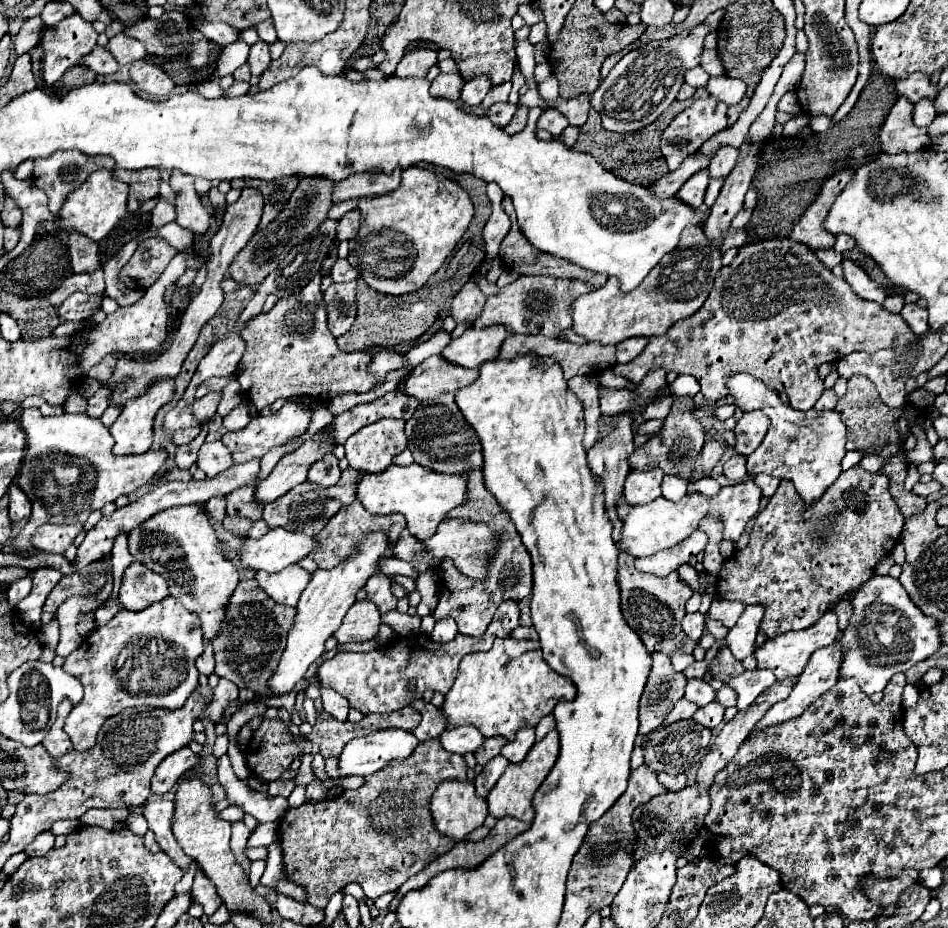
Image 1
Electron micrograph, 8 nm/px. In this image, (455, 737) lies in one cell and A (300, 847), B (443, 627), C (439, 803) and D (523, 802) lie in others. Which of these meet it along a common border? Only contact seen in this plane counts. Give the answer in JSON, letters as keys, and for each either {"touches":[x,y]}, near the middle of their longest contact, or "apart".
{"A":{"touches":[447,750]},"B":"apart","C":"apart","D":"apart"}

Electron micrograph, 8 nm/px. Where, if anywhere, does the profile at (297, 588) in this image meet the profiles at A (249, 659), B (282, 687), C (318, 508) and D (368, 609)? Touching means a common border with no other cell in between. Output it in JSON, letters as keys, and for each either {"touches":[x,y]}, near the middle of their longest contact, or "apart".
{"A":{"touches":[270,596]},"B":{"touches":[303,590]},"C":"apart","D":"apart"}

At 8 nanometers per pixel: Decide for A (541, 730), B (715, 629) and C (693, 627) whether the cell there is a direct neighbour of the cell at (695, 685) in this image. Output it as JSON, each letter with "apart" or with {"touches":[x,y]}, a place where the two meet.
{"A":"apart","B":"apart","C":"apart"}

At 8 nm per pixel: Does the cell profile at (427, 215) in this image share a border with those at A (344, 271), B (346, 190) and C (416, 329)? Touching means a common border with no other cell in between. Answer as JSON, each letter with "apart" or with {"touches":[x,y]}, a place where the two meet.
{"A":{"touches":[353,267]},"B":{"touches":[387,192]},"C":{"touches":[391,295]}}

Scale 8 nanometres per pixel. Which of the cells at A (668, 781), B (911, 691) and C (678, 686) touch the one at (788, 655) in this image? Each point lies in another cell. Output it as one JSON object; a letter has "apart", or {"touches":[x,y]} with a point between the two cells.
{"A":"apart","B":"apart","C":"apart"}

